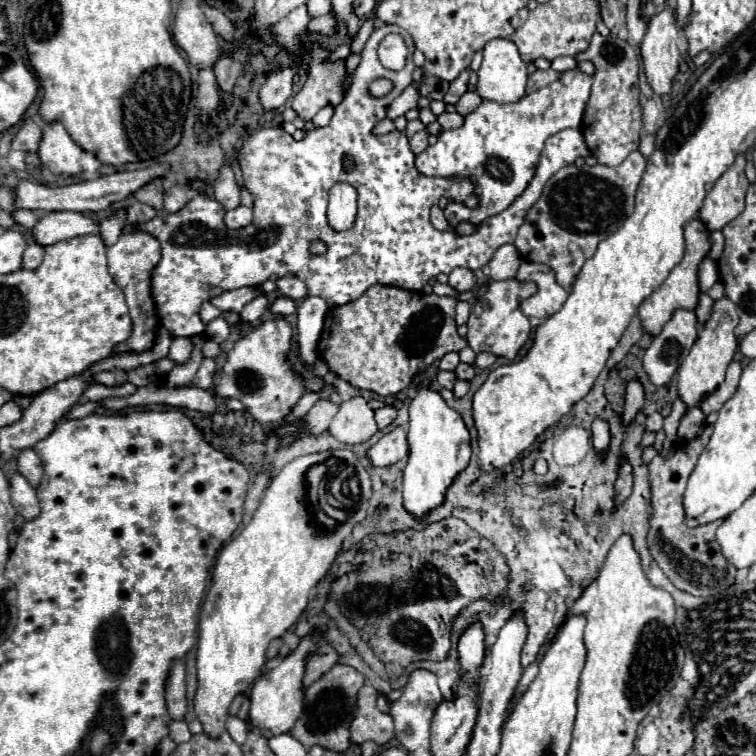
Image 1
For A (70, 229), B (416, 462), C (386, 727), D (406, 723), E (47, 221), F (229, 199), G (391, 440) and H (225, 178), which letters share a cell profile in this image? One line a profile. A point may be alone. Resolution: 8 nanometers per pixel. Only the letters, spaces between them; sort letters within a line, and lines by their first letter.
A E
B
C
D
F H
G

